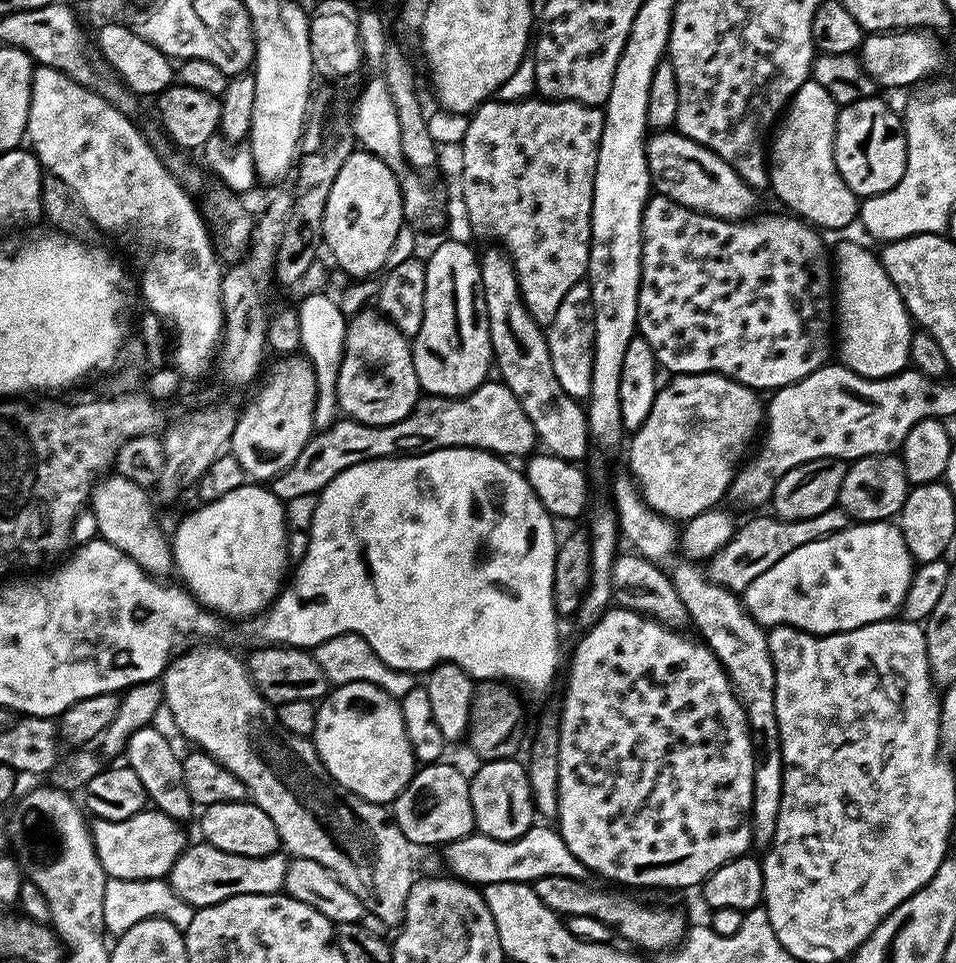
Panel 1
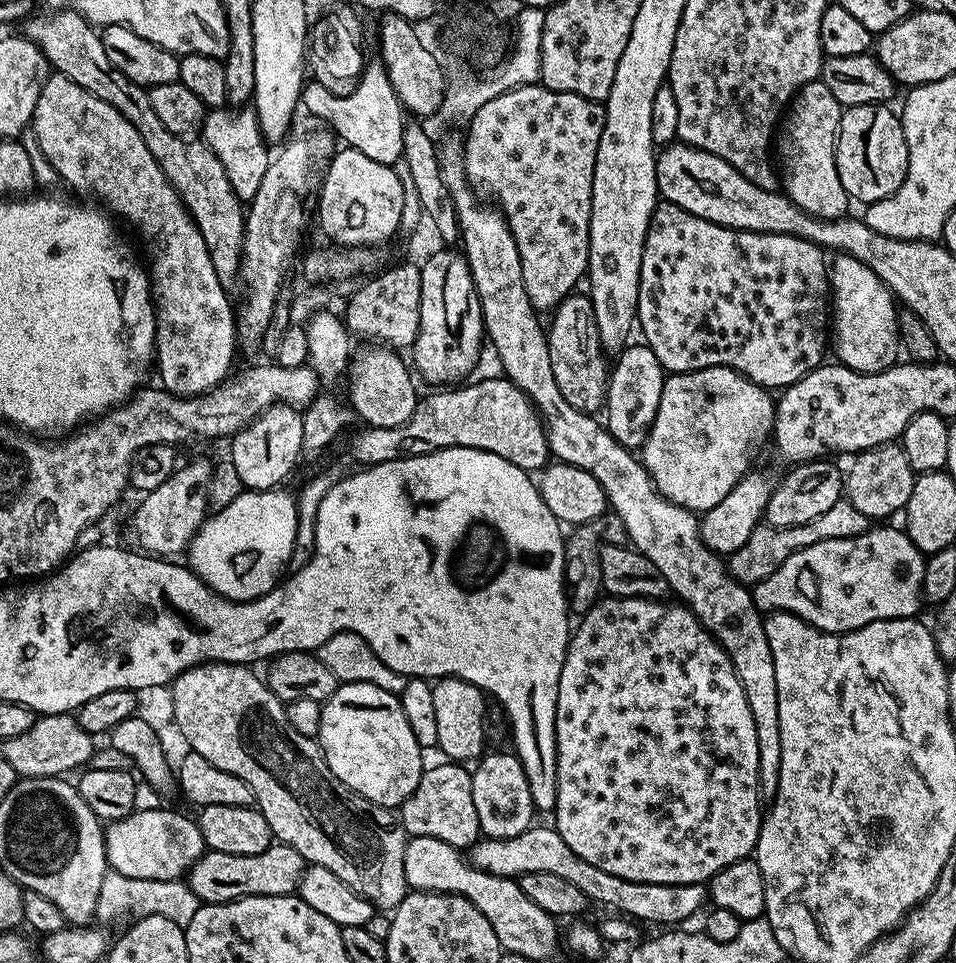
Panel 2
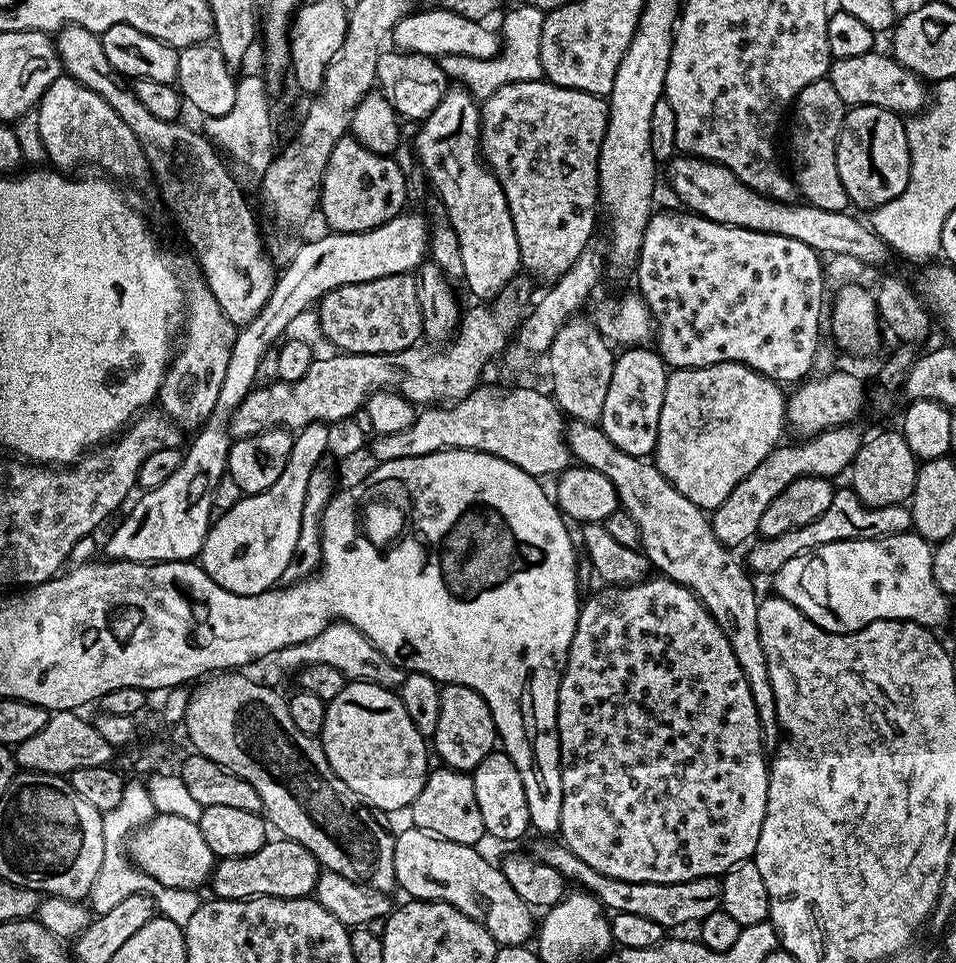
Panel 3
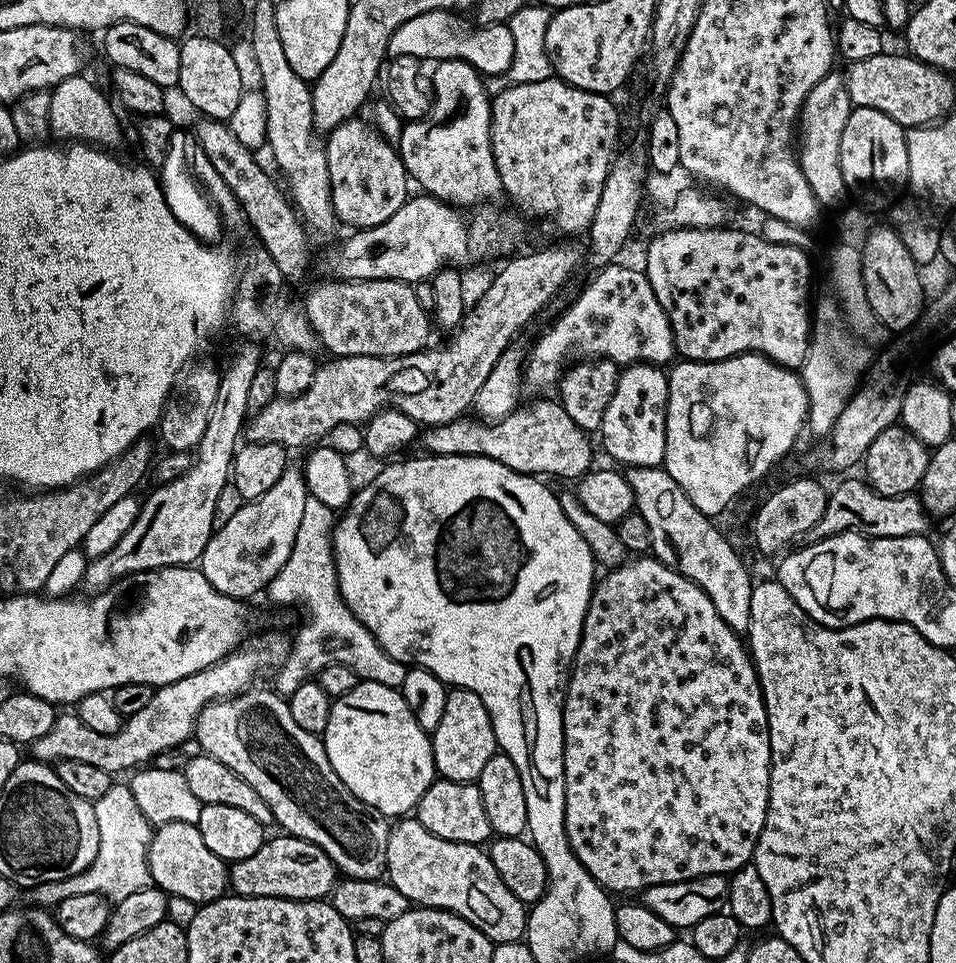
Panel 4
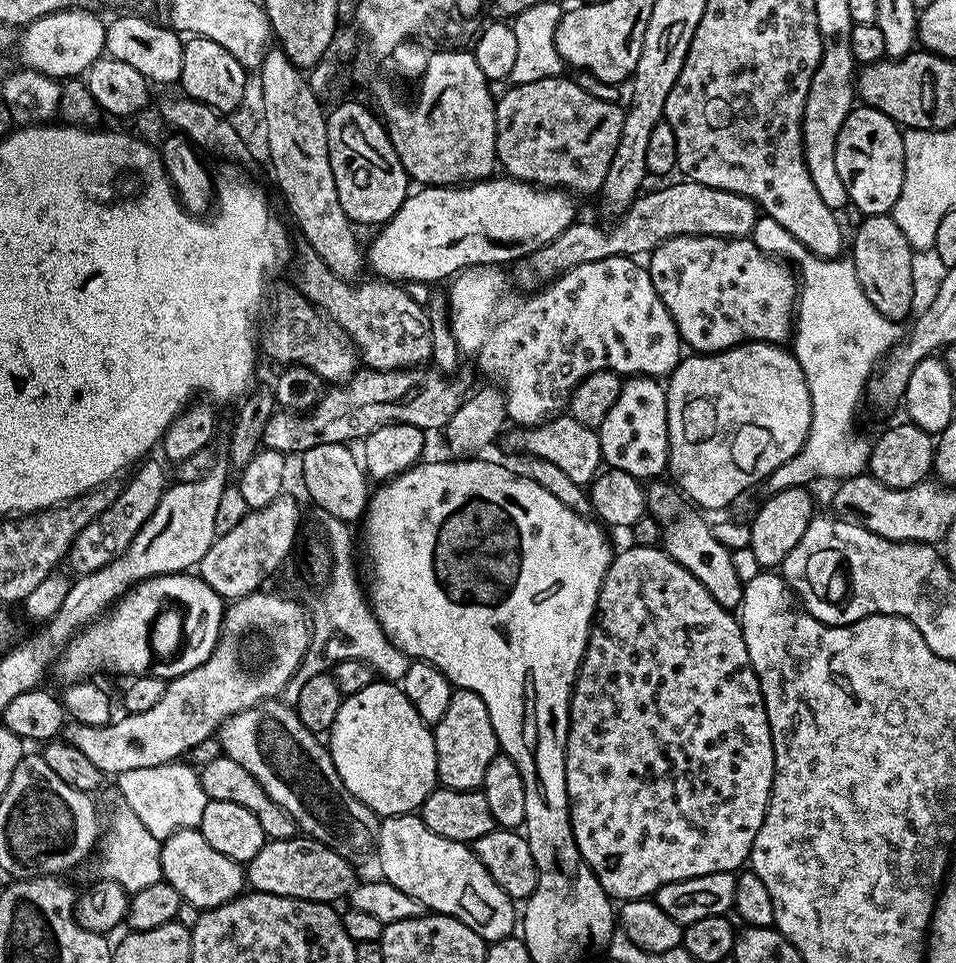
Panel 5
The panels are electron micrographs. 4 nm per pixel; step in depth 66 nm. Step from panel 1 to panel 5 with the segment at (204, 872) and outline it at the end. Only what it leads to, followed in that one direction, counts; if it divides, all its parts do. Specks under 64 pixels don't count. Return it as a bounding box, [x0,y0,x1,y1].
[246,834,357,904]

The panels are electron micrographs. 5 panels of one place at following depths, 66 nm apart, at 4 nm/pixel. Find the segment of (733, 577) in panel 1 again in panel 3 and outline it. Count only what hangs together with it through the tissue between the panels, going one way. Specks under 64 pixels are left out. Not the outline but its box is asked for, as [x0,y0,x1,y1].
[746,486,912,577]

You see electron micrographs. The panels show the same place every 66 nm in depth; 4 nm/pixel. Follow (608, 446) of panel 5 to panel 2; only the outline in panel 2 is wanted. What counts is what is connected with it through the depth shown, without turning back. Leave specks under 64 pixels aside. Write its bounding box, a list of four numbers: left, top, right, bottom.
[606,342,665,449]

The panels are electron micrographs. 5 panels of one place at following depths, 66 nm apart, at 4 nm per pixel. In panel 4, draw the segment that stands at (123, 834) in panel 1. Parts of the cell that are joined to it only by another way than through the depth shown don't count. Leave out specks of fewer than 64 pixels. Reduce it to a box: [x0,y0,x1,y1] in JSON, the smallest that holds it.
[148,821,230,905]

